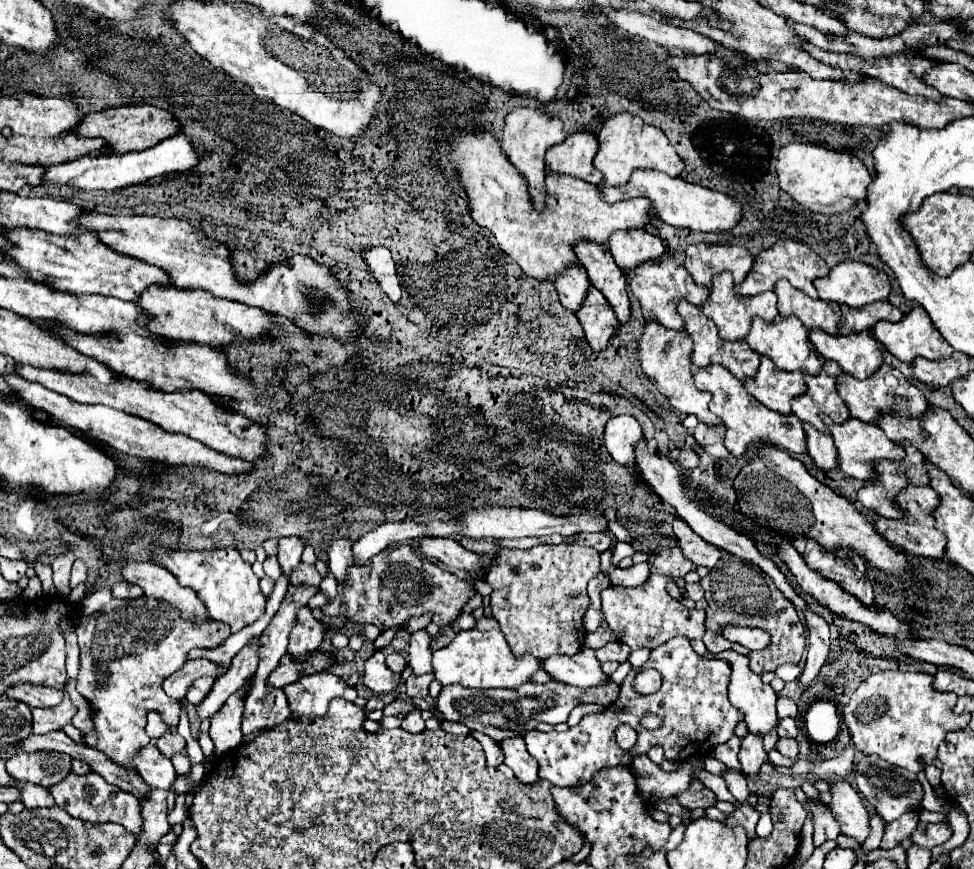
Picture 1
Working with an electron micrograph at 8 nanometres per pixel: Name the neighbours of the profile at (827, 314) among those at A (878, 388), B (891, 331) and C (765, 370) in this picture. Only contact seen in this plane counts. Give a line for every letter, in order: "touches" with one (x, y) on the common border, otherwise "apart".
A: apart
B: apart
C: apart

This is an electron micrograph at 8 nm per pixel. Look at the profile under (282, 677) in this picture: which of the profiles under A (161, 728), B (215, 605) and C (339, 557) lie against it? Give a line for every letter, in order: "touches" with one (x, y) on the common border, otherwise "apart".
A: apart
B: apart
C: apart

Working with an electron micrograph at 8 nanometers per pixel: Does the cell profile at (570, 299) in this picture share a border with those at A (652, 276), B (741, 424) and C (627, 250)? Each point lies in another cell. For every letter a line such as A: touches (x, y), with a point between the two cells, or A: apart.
A: apart
B: apart
C: apart

